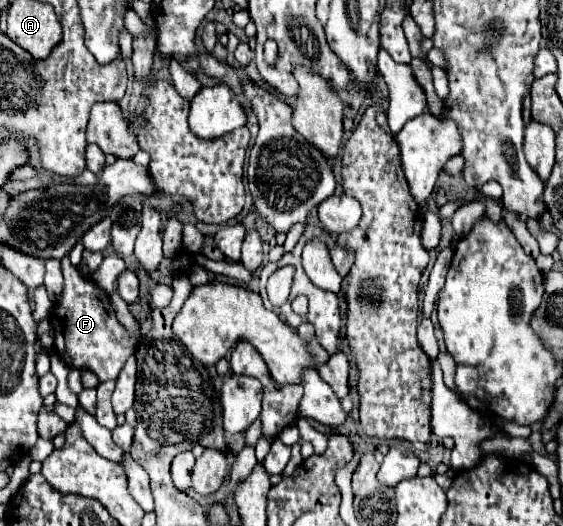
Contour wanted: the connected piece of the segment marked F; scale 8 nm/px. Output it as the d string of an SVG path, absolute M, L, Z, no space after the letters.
M62 257L64 289L60 301L54 305L50 321L54 323L54 349L64 363L78 371L92 371L100 383L116 380L126 359L134 353L136 339L118 323L110 305L110 297L90 277L84 277L78 267L70 263L70 257Z

